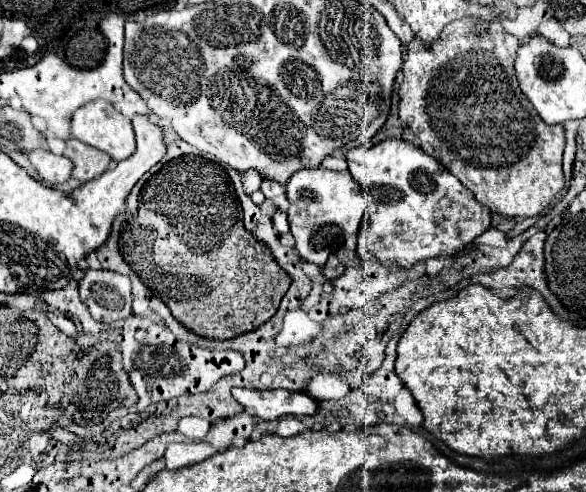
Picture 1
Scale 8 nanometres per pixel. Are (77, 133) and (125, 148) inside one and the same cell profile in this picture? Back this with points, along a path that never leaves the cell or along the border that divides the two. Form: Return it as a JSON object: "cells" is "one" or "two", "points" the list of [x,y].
{"cells":"one","points":[[126,145]]}

